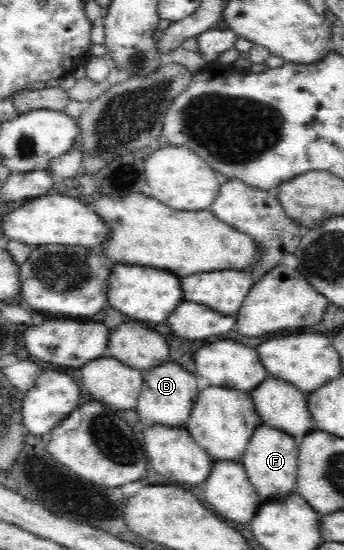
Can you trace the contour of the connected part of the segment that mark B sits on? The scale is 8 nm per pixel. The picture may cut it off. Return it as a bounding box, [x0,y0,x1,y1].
[136,363,203,427]

